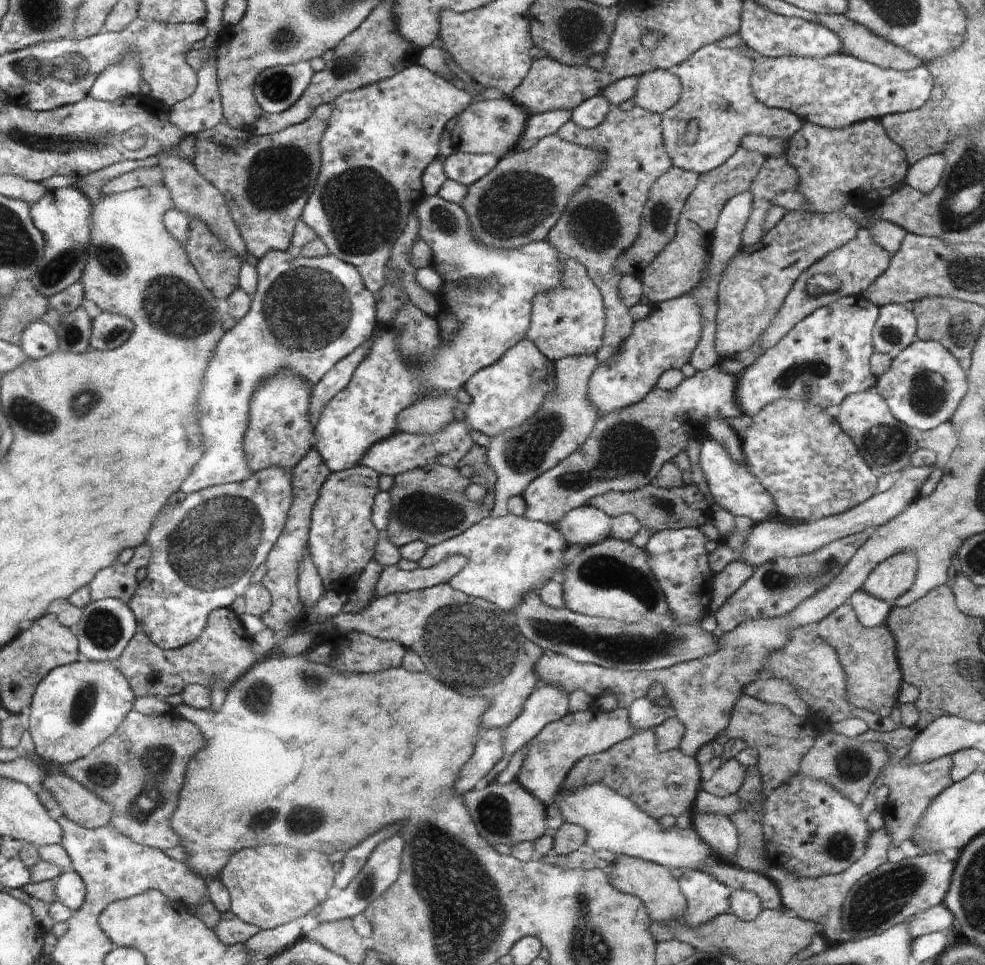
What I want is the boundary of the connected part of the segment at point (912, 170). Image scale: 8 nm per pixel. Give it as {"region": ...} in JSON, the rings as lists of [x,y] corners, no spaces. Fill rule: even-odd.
{"region":[[[932,154],[920,158],[918,162],[908,166],[905,184],[919,193],[928,193],[932,191],[942,178],[944,172],[944,156],[942,154]]]}

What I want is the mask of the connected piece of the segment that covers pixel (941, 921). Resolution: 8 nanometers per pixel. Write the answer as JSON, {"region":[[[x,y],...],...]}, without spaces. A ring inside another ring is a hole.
{"region":[[[940,903],[914,915],[909,920],[906,920],[906,924],[910,936],[915,939],[928,933],[950,931],[954,919],[955,916],[943,903]]]}

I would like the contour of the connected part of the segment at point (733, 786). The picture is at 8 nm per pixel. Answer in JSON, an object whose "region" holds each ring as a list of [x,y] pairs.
{"region":[[[723,760],[720,768],[708,781],[703,782],[704,791],[717,797],[734,795],[741,787],[747,773],[747,767],[739,760]]]}

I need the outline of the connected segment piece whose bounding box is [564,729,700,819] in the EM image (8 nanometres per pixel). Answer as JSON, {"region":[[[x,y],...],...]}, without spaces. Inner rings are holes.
{"region":[[[653,729],[640,730],[610,749],[582,757],[568,772],[564,787],[580,789],[580,786],[604,783],[632,799],[640,810],[652,815],[652,818],[678,818],[696,798],[700,770],[694,756],[684,754],[680,748],[660,751],[657,744]]]}

